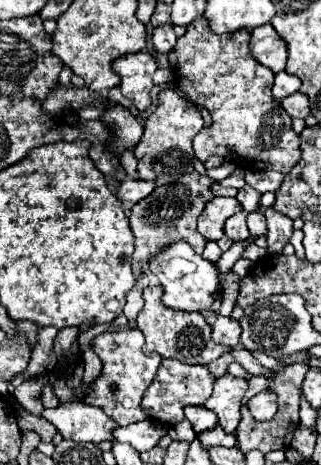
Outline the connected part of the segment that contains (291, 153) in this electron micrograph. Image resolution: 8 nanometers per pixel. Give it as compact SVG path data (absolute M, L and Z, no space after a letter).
M201 16L187 26L187 32L177 40L175 52L179 58L179 68L175 72L177 86L187 94L191 102L207 108L213 116L213 124L195 136L195 156L205 162L211 154L219 154L243 170L277 170L289 174L289 170L301 160L299 136L291 128L289 114L273 102L273 72L261 66L249 52L249 30L215 34L207 18Z

